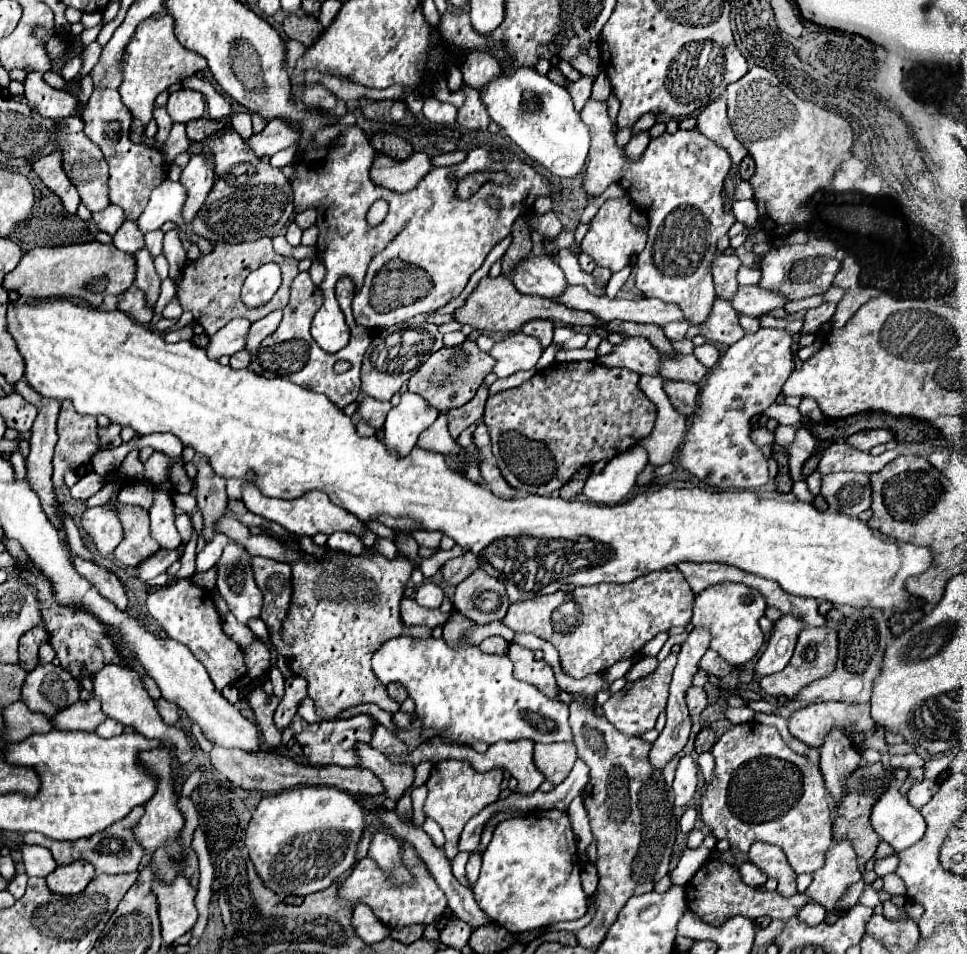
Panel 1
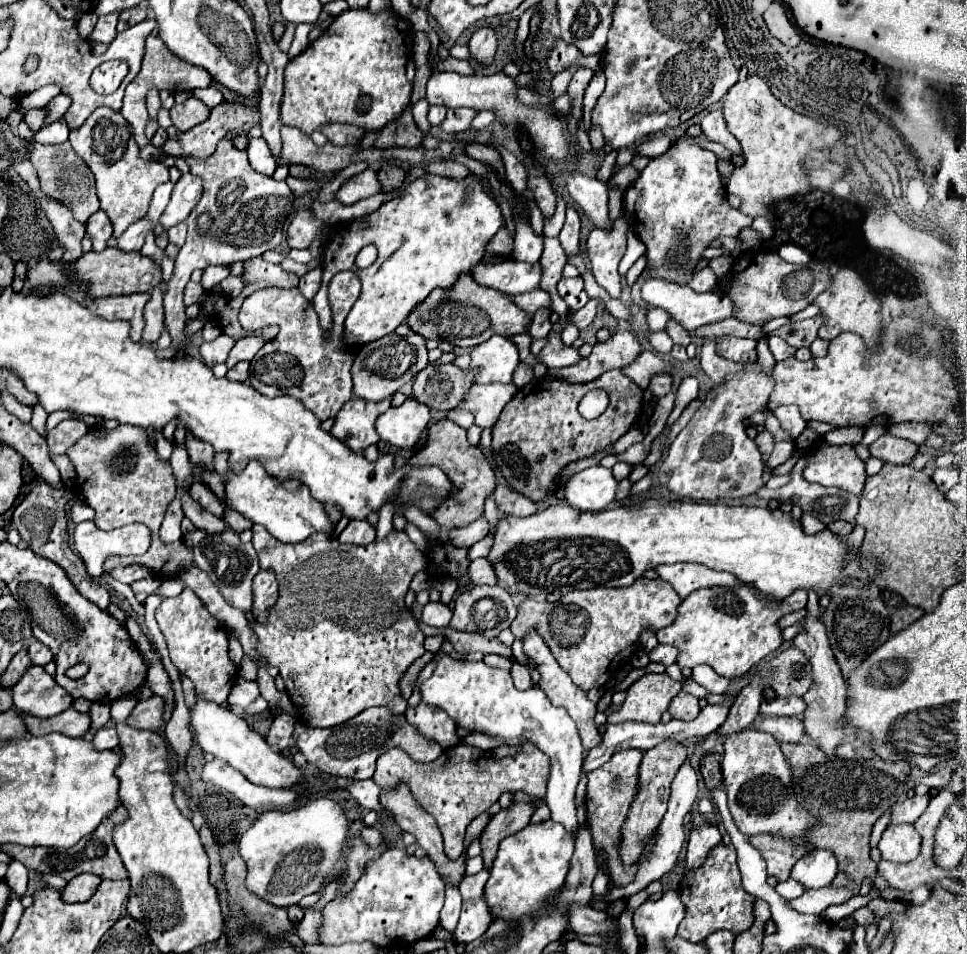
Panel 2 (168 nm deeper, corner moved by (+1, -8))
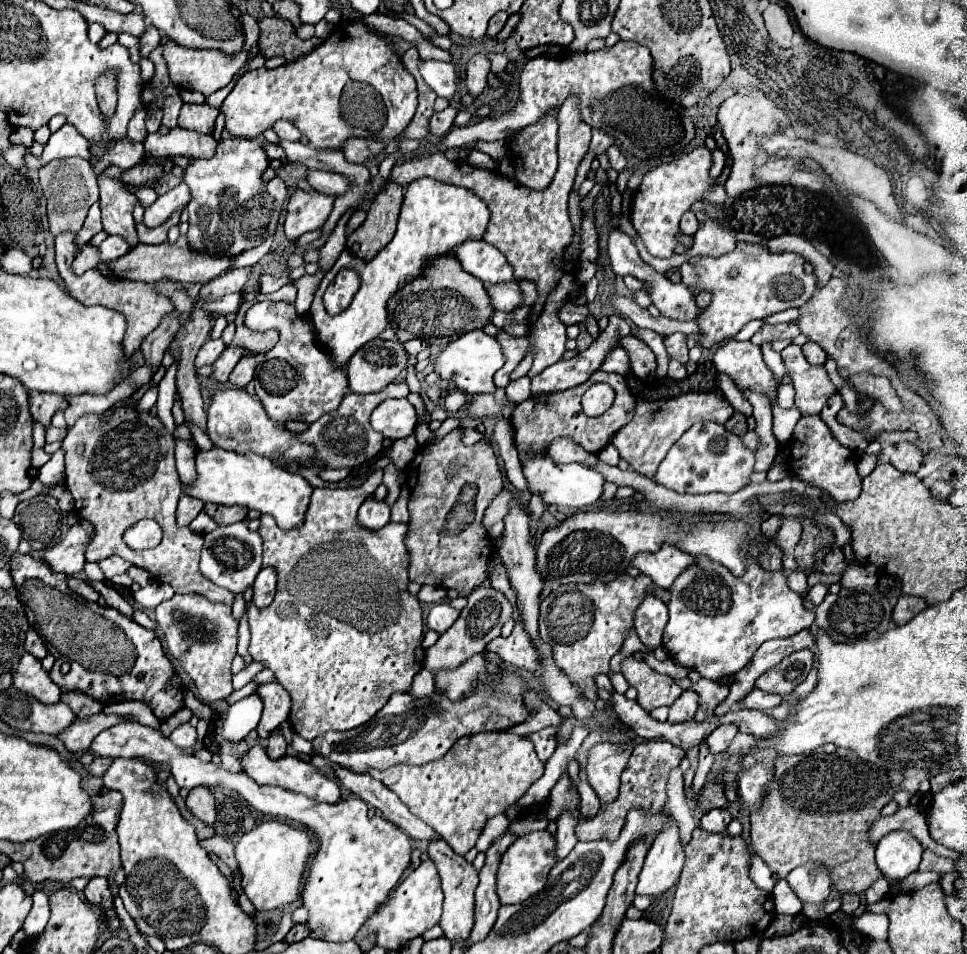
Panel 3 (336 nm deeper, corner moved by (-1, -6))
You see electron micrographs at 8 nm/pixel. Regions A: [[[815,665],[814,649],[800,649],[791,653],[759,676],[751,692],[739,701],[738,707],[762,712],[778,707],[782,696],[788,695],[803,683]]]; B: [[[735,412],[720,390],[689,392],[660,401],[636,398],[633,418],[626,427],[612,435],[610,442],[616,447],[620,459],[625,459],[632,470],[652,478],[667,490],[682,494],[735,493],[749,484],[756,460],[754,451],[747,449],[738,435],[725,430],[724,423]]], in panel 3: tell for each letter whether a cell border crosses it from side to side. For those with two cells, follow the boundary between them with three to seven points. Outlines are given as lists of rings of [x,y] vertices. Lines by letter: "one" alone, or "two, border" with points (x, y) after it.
A: two, border (754, 686), (763, 691), (776, 693), (781, 696)
B: two, border (723, 424), (713, 420), (695, 422), (668, 449), (652, 477)

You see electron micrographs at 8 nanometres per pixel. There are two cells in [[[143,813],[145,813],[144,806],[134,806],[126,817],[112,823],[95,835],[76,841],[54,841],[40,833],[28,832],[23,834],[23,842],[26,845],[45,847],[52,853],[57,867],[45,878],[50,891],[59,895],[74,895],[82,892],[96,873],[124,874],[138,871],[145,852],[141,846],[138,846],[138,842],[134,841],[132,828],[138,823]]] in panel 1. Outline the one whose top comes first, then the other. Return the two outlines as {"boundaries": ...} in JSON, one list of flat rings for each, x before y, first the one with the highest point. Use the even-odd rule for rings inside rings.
{"boundaries":[[[134,806,126,817,112,823,95,835,76,841,54,841,54,839,49,839,40,833,28,832,23,834,23,842,26,845,39,845,39,847,48,849,57,865,71,865,74,864,74,861,84,861,94,865,97,874,133,873,138,871,138,866,145,853,144,849,138,846,138,842,134,841,132,831,143,813,145,813,144,806]],[[74,861,71,865,57,865,55,871,45,879,53,893,74,895,82,892,95,874,96,870,91,863]]]}

